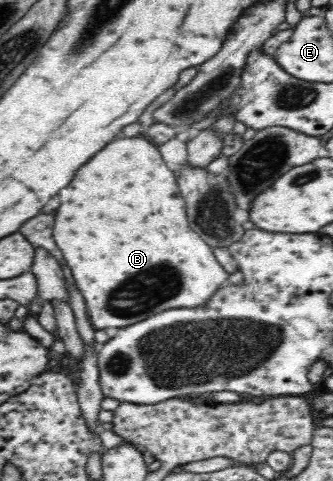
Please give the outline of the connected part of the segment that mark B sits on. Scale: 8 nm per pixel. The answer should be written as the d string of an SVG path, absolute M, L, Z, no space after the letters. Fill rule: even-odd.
M138 135L134 138L114 139L110 145L106 145L96 157L92 157L72 179L68 185L68 193L62 197L62 205L56 211L56 219L53 227L53 238L57 243L58 249L62 253L67 267L71 271L73 285L78 288L82 294L94 329L106 329L106 327L123 328L127 325L134 325L134 322L144 321L146 318L172 308L197 308L227 283L228 273L215 259L213 248L203 239L200 239L186 221L185 199L177 182L174 172L166 165L164 158L160 155L157 146L147 140L144 135Z

